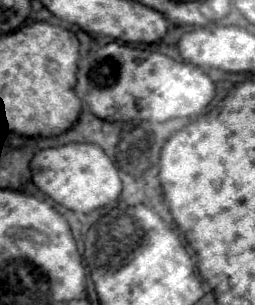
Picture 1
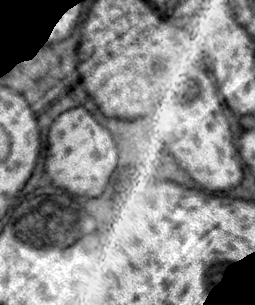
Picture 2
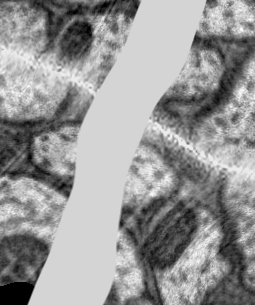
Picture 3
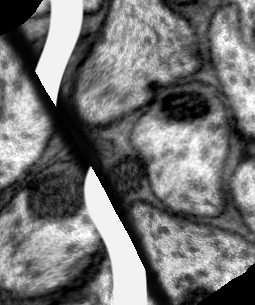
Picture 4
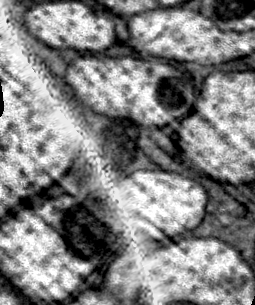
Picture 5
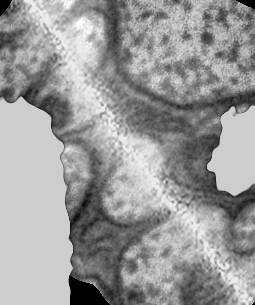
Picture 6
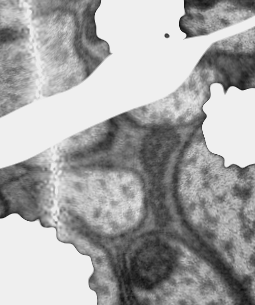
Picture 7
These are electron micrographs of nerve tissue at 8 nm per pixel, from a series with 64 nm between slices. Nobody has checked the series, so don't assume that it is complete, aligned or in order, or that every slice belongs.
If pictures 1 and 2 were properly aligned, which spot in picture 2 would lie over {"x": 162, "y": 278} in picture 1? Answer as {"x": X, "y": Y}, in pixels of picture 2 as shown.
{"x": 48, "y": 279}

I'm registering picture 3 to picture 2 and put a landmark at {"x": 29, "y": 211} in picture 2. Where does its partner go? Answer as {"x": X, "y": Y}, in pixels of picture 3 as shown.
{"x": 151, "y": 243}

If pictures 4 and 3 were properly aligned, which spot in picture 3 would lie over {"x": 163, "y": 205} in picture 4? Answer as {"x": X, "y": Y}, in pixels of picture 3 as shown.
{"x": 209, "y": 98}

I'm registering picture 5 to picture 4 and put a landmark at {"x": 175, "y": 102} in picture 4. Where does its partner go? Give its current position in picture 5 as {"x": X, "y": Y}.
{"x": 179, "y": 100}

